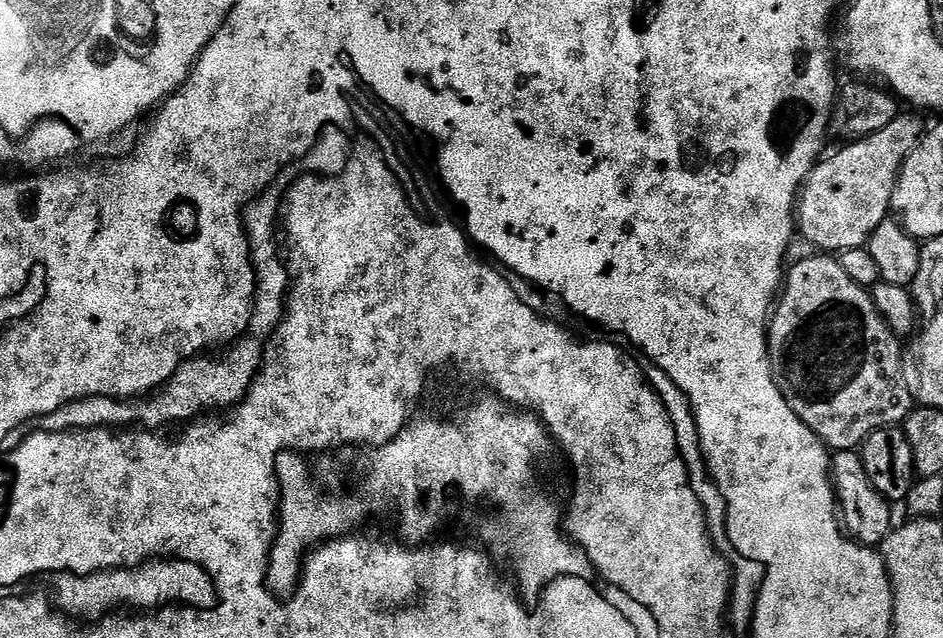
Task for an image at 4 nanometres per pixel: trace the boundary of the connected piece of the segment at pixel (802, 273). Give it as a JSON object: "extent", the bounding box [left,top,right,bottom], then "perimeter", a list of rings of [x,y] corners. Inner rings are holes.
{"extent":[768,254,914,453],"perimeter":[[[828,254],[812,255],[816,256],[808,256],[805,260],[798,261],[793,268],[791,265],[787,269],[782,291],[774,305],[768,326],[768,361],[772,364],[774,382],[778,386],[778,390],[782,390],[782,398],[786,398],[790,410],[794,410],[794,414],[798,414],[800,421],[806,426],[810,426],[810,430],[814,430],[816,437],[833,453],[850,452],[859,449],[863,445],[864,439],[870,434],[874,434],[874,430],[903,425],[914,410],[914,392],[909,381],[908,384],[904,381],[904,360],[900,357],[901,337],[892,332],[888,323],[882,318],[882,314],[878,314],[871,291],[858,286],[858,282],[854,282],[848,277],[846,270],[842,270],[839,259]]]}

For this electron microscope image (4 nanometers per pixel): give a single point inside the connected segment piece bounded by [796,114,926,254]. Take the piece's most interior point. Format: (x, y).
(844, 199)

